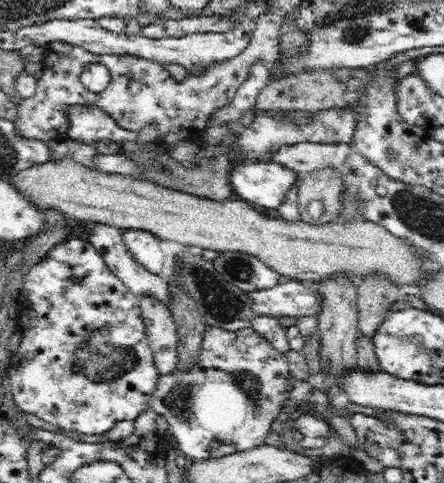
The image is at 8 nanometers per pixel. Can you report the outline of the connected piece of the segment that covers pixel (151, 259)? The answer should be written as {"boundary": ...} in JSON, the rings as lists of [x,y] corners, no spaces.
{"boundary":[[[132,228],[123,229],[122,241],[138,264],[152,274],[162,275],[164,254],[160,248],[161,241],[154,234]]]}

